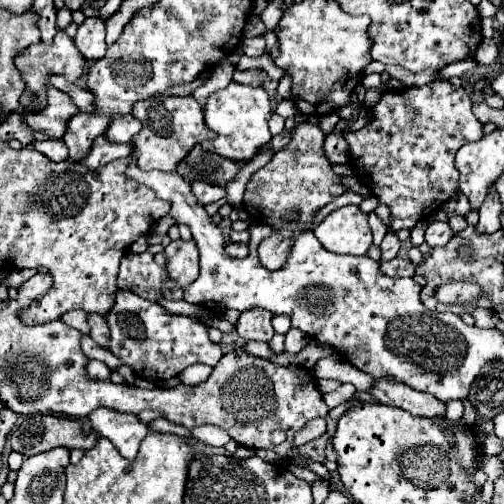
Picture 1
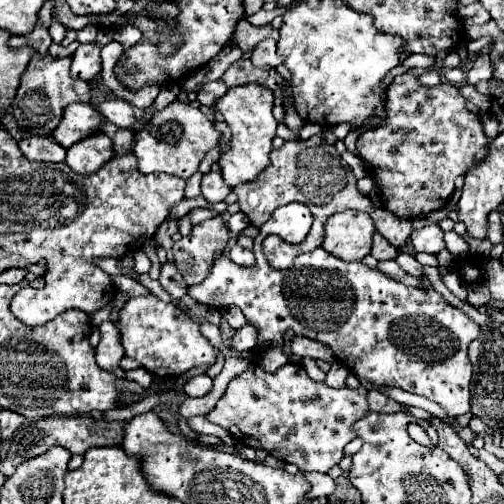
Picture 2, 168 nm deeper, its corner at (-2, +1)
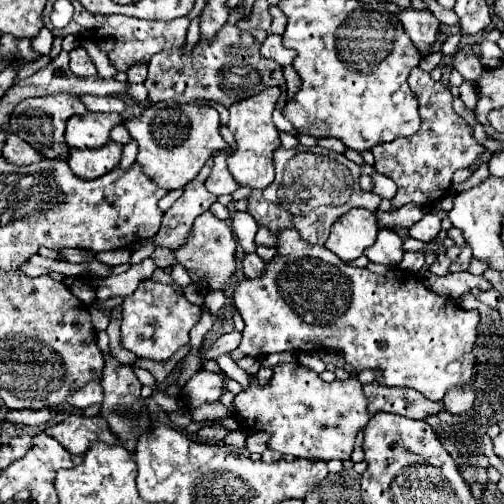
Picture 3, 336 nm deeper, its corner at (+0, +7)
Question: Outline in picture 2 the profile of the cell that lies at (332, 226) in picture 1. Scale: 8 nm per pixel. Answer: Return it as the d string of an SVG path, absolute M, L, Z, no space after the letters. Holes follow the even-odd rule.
M339 212L325 222L323 248L341 260L361 260L371 252L373 220L365 212Z

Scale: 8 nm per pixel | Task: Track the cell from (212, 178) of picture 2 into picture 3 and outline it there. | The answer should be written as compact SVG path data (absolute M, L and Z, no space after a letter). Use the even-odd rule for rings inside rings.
M219 152L215 158L213 158L213 170L211 170L211 176L207 178L205 182L205 188L215 194L215 196L221 196L221 194L233 194L239 184L235 182L235 178L229 174L227 170L227 154L225 152Z

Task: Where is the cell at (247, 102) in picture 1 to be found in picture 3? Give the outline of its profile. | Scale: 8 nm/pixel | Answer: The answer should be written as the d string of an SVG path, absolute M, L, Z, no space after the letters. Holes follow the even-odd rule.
M267 88L265 92L249 100L241 100L233 104L233 108L229 108L227 126L235 136L237 150L229 156L227 164L229 164L229 172L239 182L239 186L263 190L273 182L273 152L281 146L281 140L279 140L279 130L271 120L271 114L277 106L279 96L281 96L281 88Z

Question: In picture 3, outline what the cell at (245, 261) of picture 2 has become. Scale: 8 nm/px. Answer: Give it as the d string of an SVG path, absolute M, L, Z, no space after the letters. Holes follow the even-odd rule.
M245 254L243 272L247 278L261 278L265 274L265 262L257 254Z

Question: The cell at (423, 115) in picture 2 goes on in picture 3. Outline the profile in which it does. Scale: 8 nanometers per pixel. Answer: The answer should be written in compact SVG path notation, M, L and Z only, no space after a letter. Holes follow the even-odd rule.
M413 68L409 76L409 86L419 98L421 128L417 134L389 144L379 144L373 148L375 170L389 176L397 184L397 194L391 200L391 206L397 210L409 202L421 206L433 206L451 186L451 176L459 168L469 168L485 148L473 138L469 124L453 110L453 96L449 86L433 82L427 72Z

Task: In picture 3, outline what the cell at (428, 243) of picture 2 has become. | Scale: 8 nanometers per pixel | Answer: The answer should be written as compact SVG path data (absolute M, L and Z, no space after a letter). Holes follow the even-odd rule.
M429 212L409 228L409 236L415 240L421 240L421 242L429 242L439 234L439 230L441 230L441 218L437 214Z

